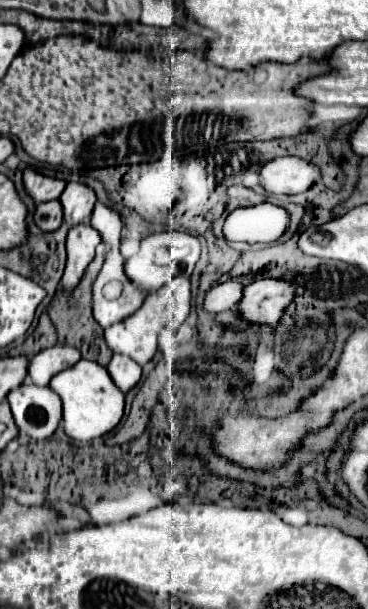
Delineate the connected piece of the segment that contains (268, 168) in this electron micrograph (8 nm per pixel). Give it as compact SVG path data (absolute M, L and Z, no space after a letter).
M297 156L275 158L261 166L263 188L273 194L301 194L309 190L319 176L319 166Z

